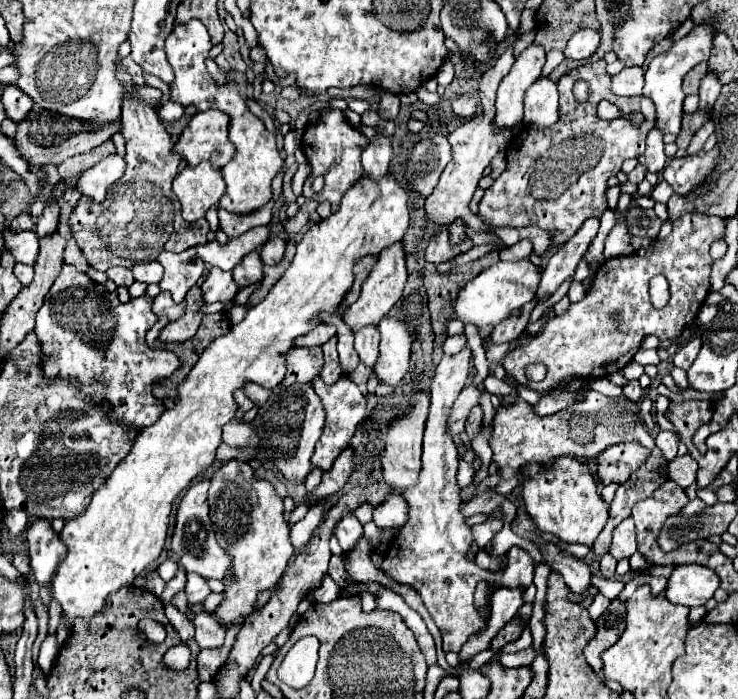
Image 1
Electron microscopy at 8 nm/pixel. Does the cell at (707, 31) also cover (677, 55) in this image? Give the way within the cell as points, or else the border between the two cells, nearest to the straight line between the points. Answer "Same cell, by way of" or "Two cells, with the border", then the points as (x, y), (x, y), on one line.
Same cell, by way of (692, 45)

